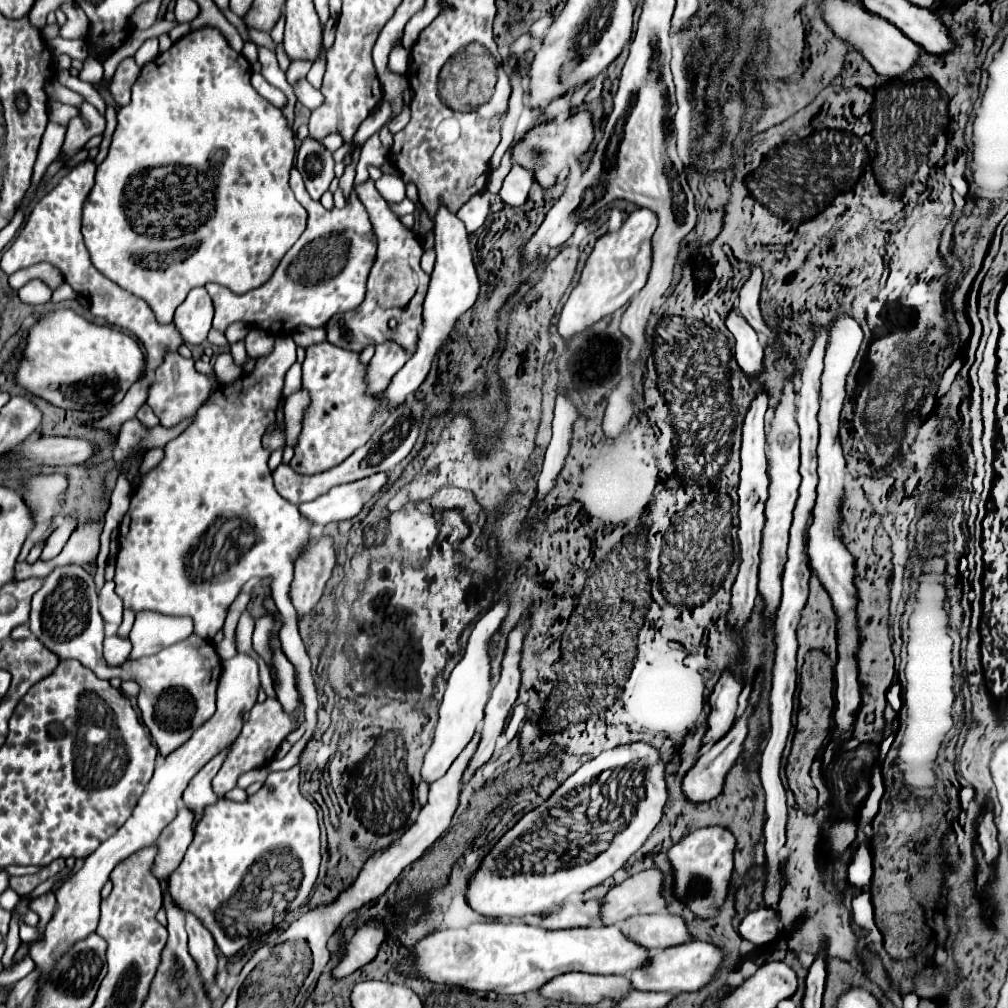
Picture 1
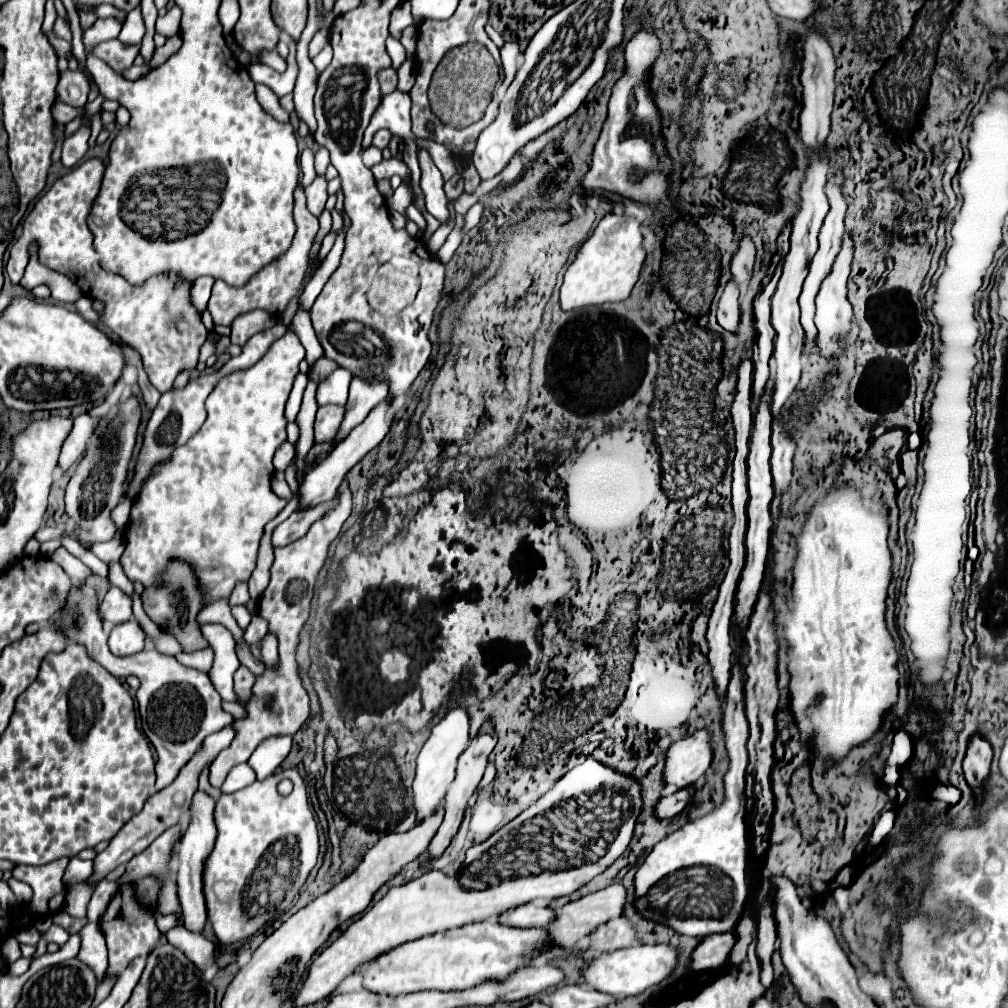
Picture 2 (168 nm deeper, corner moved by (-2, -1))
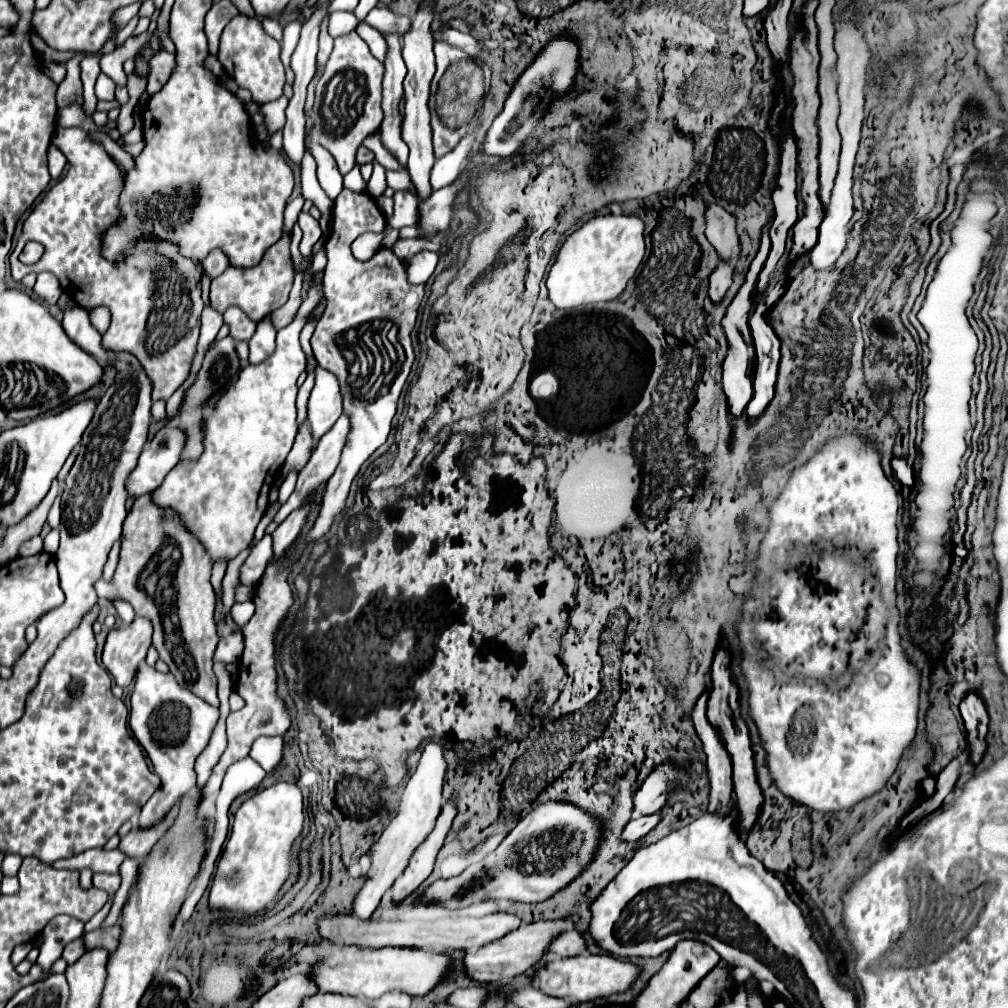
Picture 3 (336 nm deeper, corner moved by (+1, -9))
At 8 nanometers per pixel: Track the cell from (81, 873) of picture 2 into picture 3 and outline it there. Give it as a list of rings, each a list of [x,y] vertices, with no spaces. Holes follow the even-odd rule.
[[[120,848],[114,850],[86,850],[78,856],[72,856],[68,860],[58,860],[52,864],[54,868],[64,868],[64,870],[82,870],[90,868],[92,872],[108,872],[108,874],[118,874],[120,864],[124,862],[126,854]]]

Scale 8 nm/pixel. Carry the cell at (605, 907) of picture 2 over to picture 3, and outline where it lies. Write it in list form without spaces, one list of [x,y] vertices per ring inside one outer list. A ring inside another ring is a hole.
[[[568,916],[566,920],[520,924],[520,928],[516,928],[514,932],[508,932],[506,936],[502,936],[502,940],[494,940],[490,944],[484,944],[482,948],[478,948],[474,954],[466,954],[464,960],[462,960],[466,976],[470,980],[480,982],[480,984],[508,982],[510,978],[514,978],[518,974],[526,972],[528,968],[532,968],[546,954],[546,948],[554,940],[554,936],[558,936],[560,932],[570,928],[570,924],[574,924],[574,920],[576,920],[574,916]]]

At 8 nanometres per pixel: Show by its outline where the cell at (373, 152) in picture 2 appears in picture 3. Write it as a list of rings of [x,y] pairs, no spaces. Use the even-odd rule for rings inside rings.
[[[373,161],[373,172],[367,187],[367,192],[375,198],[380,197],[387,188],[386,170],[376,161]]]

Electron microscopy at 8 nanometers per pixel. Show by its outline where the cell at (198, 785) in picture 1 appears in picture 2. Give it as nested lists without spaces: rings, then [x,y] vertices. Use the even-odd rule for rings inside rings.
[[[197,790],[191,802],[191,818],[187,824],[187,830],[183,834],[183,840],[177,848],[177,886],[179,886],[179,902],[183,910],[183,926],[191,932],[203,934],[205,924],[207,924],[207,910],[205,910],[205,898],[203,898],[203,886],[201,886],[201,872],[203,872],[203,862],[209,856],[209,850],[213,850],[217,828],[213,824],[213,808],[215,800],[203,792]]]

